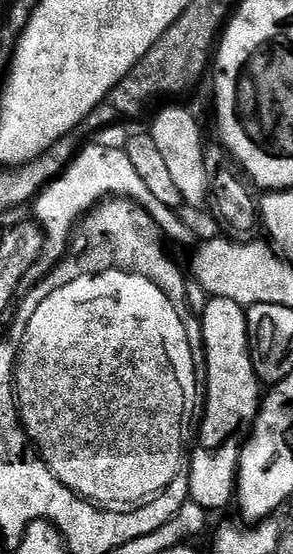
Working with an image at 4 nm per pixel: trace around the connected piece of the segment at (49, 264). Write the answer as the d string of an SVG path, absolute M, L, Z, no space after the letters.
M92 142L86 147L72 162L65 167L61 177L54 179L41 191L32 204L34 210L33 218L43 232L43 245L41 256L28 268L20 284L18 294L32 291L38 282L44 279L54 268L54 266L65 256L70 234L77 224L84 218L90 210L94 209L99 202L106 199L124 198L130 202L137 203L145 209L146 214L153 218L154 225L161 231L163 237L182 245L193 247L197 243L197 238L185 225L177 211L165 207L160 200L145 186L144 180L134 171L133 165L129 162L128 154L125 150L116 148L105 148L97 142Z

